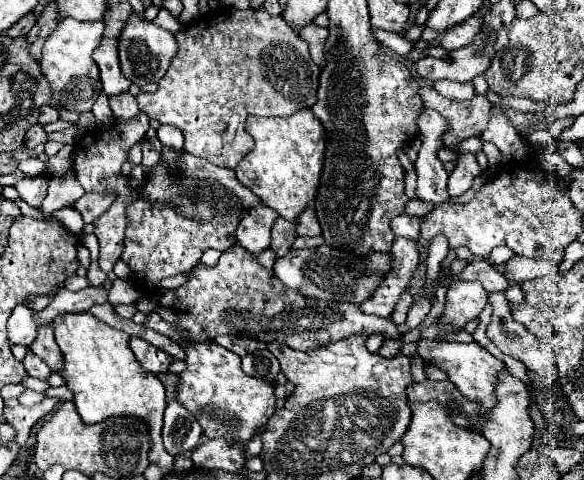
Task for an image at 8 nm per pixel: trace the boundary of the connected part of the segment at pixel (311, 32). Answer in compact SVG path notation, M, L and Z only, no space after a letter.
M310 22L304 26L304 30L298 32L308 44L310 44L310 54L312 54L312 60L318 64L318 66L324 66L324 42L328 38L328 28L322 28L322 26L316 26L316 22Z

